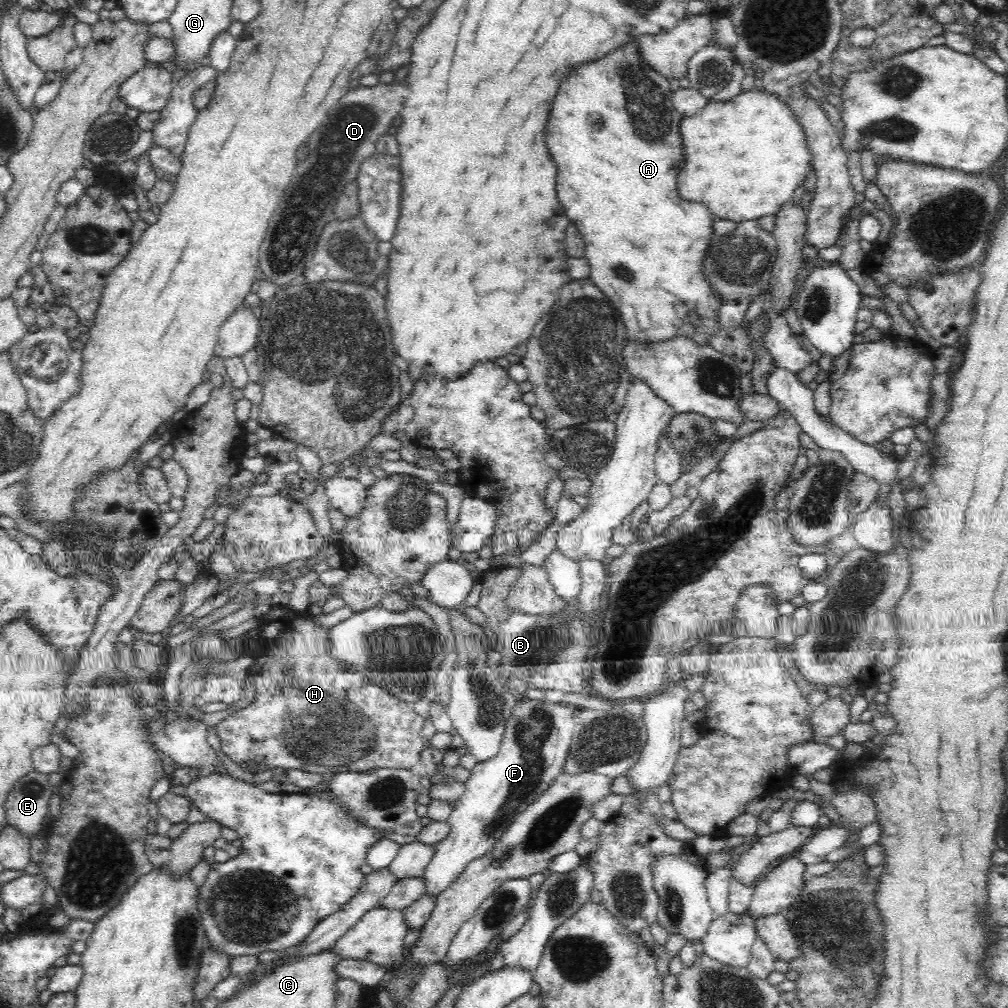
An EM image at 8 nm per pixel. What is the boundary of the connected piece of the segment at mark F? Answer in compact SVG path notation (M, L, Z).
M526 697L518 698L517 703L506 720L505 731L503 734L502 746L497 756L486 762L476 763L470 771L471 775L464 782L464 794L458 798L458 804L447 818L449 833L435 844L435 853L432 860L425 866L423 879L426 885L425 894L439 896L446 891L462 874L467 864L475 861L476 858L484 856L500 836L506 832L511 822L531 806L540 794L553 783L553 780L562 773L564 761L567 758L568 750L572 743L573 728L575 725L573 714L575 708L566 704L529 699Z

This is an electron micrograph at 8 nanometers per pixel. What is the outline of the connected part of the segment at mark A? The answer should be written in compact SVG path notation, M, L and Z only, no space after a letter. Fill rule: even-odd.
M622 46L620 50L612 52L610 56L586 64L578 68L570 78L566 78L558 90L558 96L552 106L552 114L546 126L546 144L552 154L552 160L558 166L556 177L557 198L560 206L564 206L565 216L575 222L579 234L583 236L585 242L585 257L590 263L591 272L589 279L610 299L610 302L620 311L620 319L624 321L625 342L642 342L644 346L656 342L672 341L672 338L684 337L692 338L696 345L710 345L711 338L719 330L719 316L717 312L721 306L721 297L711 288L711 284L704 278L704 271L696 278L696 264L704 266L703 262L707 257L707 250L712 239L716 236L713 230L713 222L717 219L712 218L712 213L708 214L708 208L700 202L684 201L678 195L676 180L676 166L680 166L680 158L684 156L684 143L682 143L680 123L684 118L672 104L671 91L668 79L662 77L658 71L646 65L640 54L636 51L636 46Z

